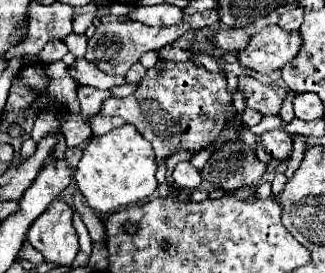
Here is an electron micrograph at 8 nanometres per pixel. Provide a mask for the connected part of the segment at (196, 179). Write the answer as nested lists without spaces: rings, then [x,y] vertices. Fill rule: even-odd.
[[[188,161],[178,163],[174,173],[172,173],[172,177],[174,177],[174,183],[178,187],[184,187],[184,189],[196,189],[200,185],[200,181],[202,181],[200,179],[200,171],[194,169]]]

